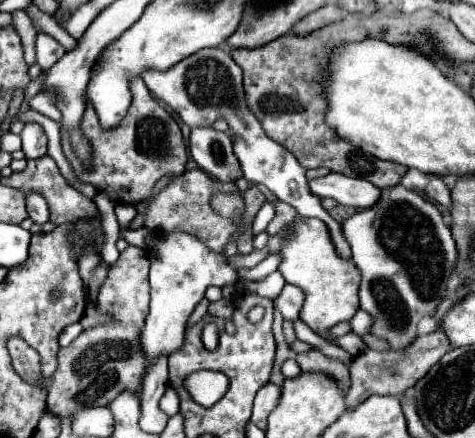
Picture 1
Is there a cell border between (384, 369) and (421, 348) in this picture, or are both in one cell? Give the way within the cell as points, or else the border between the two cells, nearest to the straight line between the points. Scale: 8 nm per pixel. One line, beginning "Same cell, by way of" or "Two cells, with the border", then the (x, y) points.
Same cell, by way of (404, 363)

